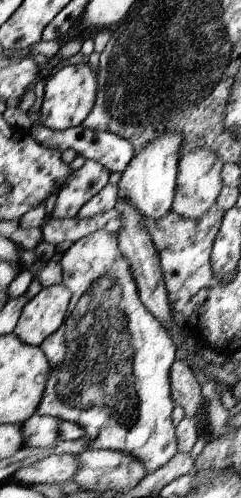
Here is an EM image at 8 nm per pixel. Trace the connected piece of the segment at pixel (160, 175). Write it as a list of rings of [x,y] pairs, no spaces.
[[[165,133],[158,139],[153,139],[141,151],[135,150],[133,159],[129,161],[118,182],[118,199],[125,199],[133,205],[141,215],[151,219],[161,219],[172,210],[177,185],[177,167],[179,151],[183,143],[183,133]]]

